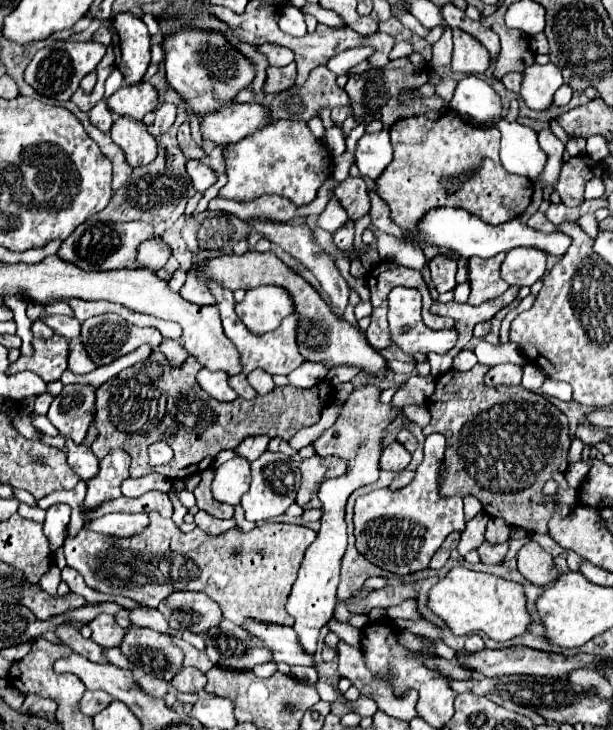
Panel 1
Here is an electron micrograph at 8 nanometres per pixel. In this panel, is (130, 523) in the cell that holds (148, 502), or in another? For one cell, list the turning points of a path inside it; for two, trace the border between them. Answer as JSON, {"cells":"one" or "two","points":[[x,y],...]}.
{"cells":"two","points":[[86,520],[96,520],[96,518],[102,518],[102,516],[106,516],[106,514],[149,514]]}

